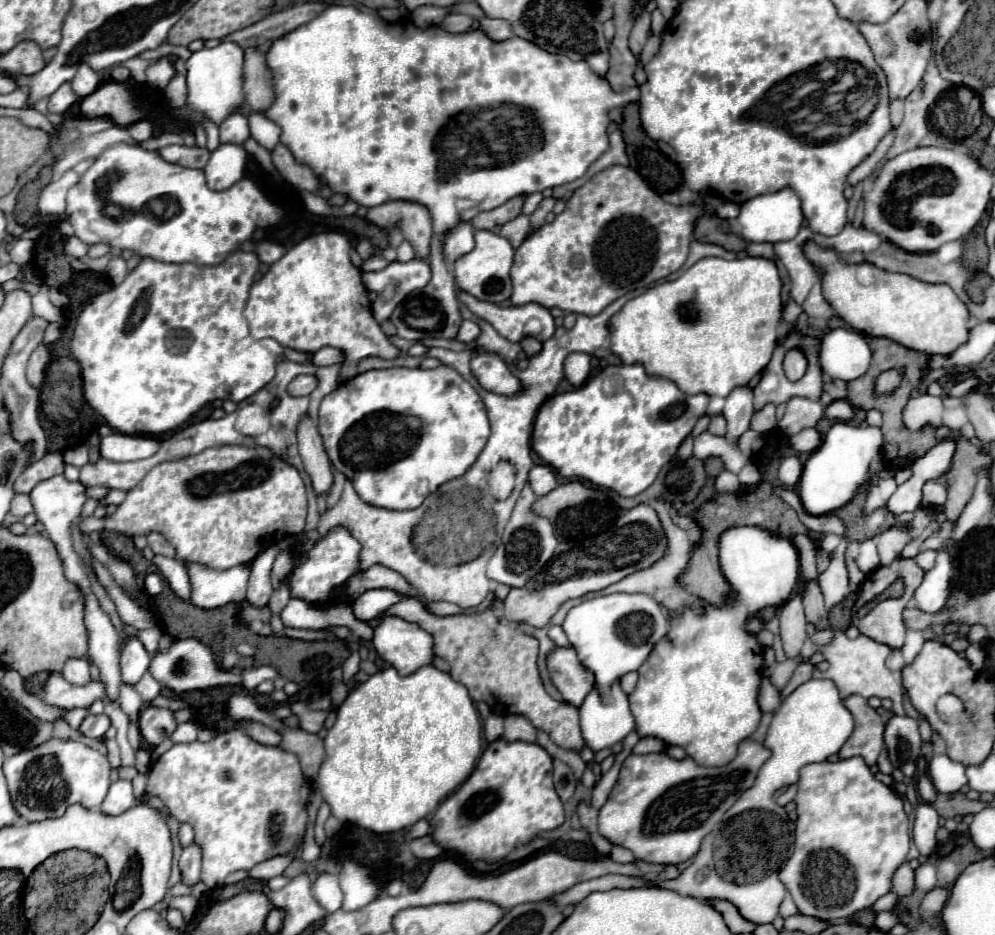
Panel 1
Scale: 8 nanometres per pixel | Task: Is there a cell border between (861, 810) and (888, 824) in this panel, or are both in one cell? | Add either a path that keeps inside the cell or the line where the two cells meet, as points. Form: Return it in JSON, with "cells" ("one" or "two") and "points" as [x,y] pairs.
{"cells":"one","points":[[874,823]]}

